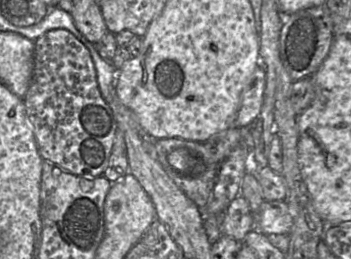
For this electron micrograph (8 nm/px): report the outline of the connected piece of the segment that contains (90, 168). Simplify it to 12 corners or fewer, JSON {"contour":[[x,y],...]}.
{"contour":[[34,43],[24,105],[41,157],[103,175],[117,123],[88,48]]}

